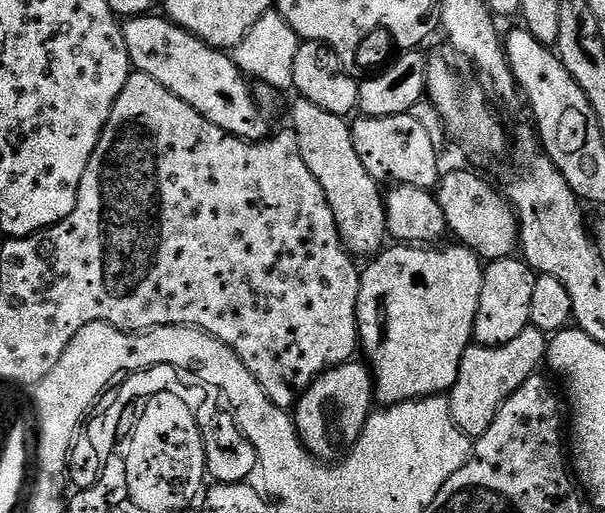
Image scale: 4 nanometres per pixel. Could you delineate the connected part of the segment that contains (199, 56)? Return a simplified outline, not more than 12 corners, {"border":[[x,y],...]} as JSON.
{"border":[[166,16],[122,23],[138,73],[233,136],[272,133],[230,53]]}

